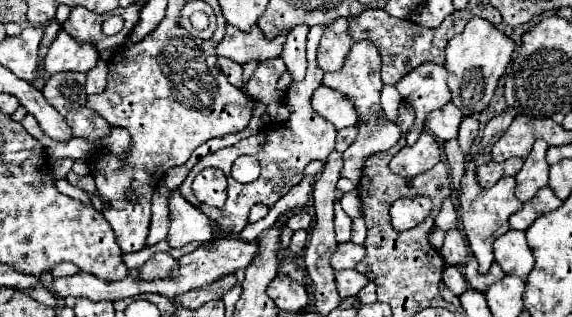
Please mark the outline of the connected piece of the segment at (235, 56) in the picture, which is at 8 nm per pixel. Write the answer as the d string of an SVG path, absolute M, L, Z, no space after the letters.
M229 24L225 38L217 46L217 56L225 56L237 64L247 64L251 60L279 56L283 42L283 36L277 40L267 40L259 26L253 26L249 32L241 32Z

